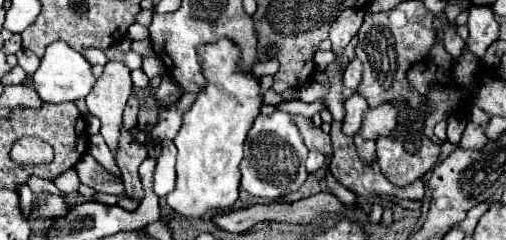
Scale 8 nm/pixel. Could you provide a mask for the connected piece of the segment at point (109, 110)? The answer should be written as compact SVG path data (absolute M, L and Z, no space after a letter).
M109 61L103 75L97 79L97 87L93 87L93 91L87 95L89 113L101 119L101 135L111 151L117 151L121 115L133 91L129 73L129 67L125 67L123 63Z

